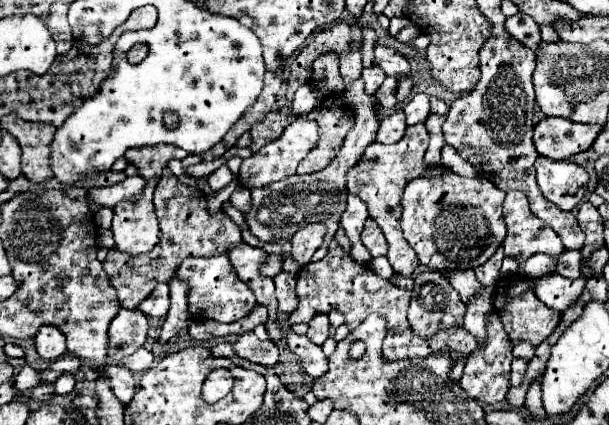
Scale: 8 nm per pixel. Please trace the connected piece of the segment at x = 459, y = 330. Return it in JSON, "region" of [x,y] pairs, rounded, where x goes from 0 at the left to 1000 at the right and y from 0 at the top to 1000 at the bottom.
{"region":[[[552,565],[542,569],[535,607],[529,607],[525,616],[509,616],[489,640],[486,687],[489,687],[493,715],[483,729],[483,739],[473,748],[476,762],[509,758],[512,744],[519,739],[558,729],[565,739],[565,762],[578,781],[588,772],[588,762],[598,758],[604,739],[611,734],[624,739],[634,753],[634,776],[637,776],[637,791],[631,795],[631,819],[627,819],[627,842],[634,852],[663,847],[663,842],[696,842],[709,828],[732,828],[742,842],[742,852],[752,852],[755,842],[768,842],[782,819],[782,800],[759,767],[749,767],[749,776],[732,776],[729,786],[706,800],[683,795],[683,786],[677,786],[677,772],[670,767],[670,753],[667,753],[673,687],[647,673],[640,659],[627,659],[608,626],[581,616],[575,598],[555,579]]]}

